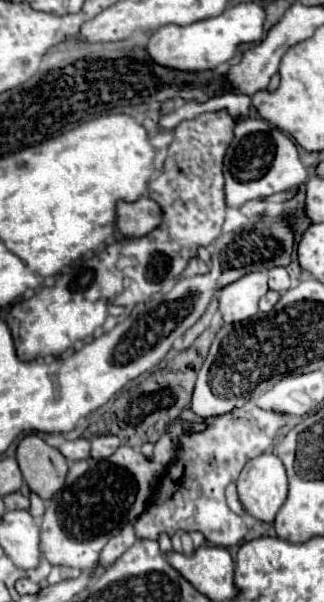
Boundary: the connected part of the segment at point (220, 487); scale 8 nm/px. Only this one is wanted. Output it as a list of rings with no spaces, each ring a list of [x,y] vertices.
[[[247,402],[243,408],[237,408],[229,414],[207,418],[209,426],[201,434],[191,434],[181,438],[179,452],[173,464],[163,476],[155,500],[147,510],[137,518],[135,532],[137,538],[157,540],[159,532],[173,536],[177,530],[201,532],[207,542],[215,546],[235,546],[247,534],[243,518],[235,514],[225,502],[225,486],[231,480],[237,480],[243,466],[263,454],[273,436],[281,426],[285,426],[289,416],[275,414],[269,410],[259,410],[253,402]]]

